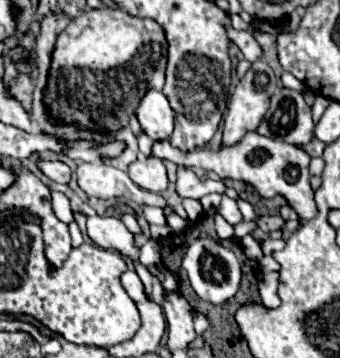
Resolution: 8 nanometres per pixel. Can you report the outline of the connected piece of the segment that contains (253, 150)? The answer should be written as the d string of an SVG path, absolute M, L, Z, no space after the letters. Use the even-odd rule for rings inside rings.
M247 132L247 136L239 142L233 144L231 148L223 148L219 146L217 150L195 150L195 152L179 152L179 148L171 146L169 140L157 140L153 142L153 150L151 154L155 158L161 160L169 160L177 166L199 166L205 170L213 170L219 178L233 178L233 180L243 180L253 184L255 189L263 198L273 198L275 194L281 194L287 198L289 206L297 210L299 218L311 220L317 216L315 210L315 202L313 202L313 190L309 186L309 172L293 172L293 170L309 170L309 156L305 150L287 144L287 142L279 142L273 138L265 138L257 132ZM301 176L301 178L299 178Z

